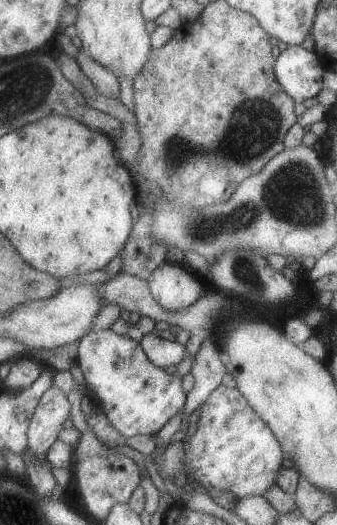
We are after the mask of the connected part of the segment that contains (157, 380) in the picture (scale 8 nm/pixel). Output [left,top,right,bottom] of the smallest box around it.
[77,329,186,437]

